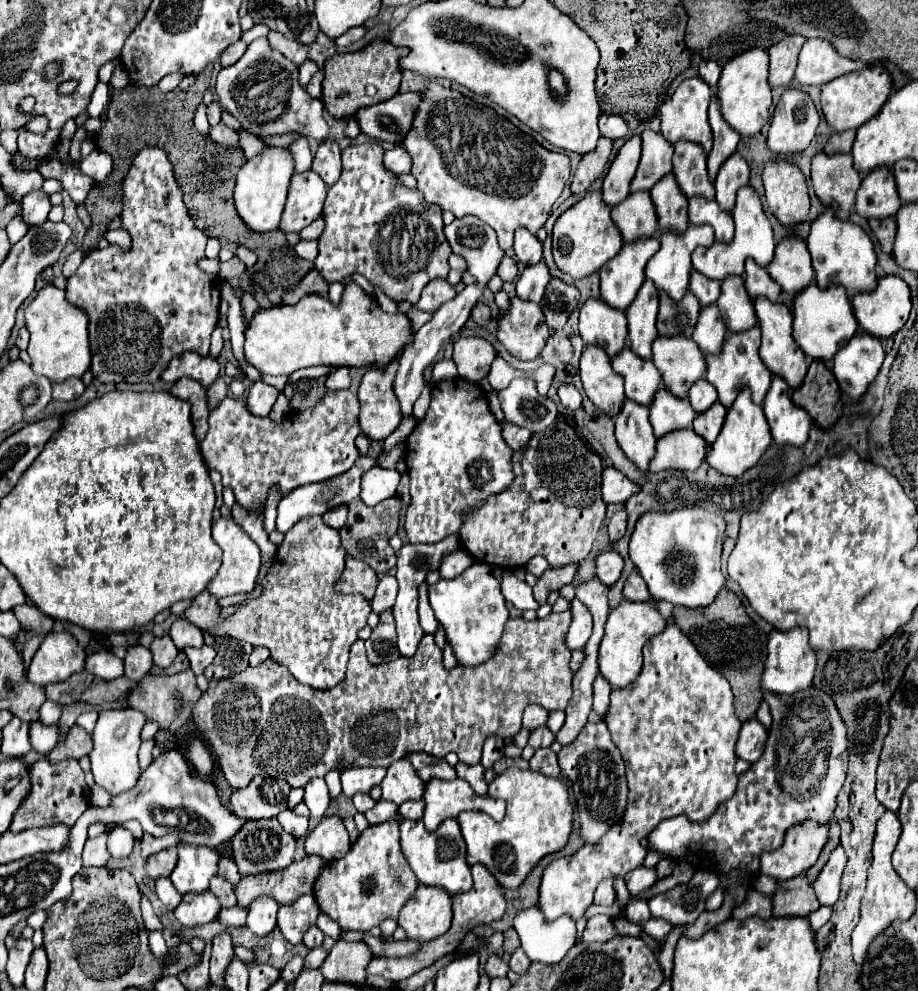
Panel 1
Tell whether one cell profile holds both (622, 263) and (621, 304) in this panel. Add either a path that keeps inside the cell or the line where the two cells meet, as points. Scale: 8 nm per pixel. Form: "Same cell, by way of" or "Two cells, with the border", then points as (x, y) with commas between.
Same cell, by way of (624, 284)

